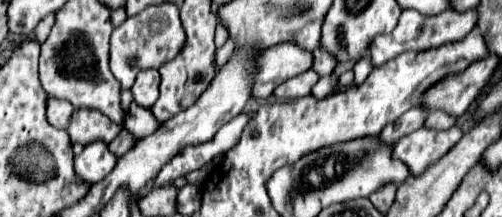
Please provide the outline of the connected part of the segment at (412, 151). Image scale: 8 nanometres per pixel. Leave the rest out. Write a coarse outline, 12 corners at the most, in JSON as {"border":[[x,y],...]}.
{"border":[[422,127],[400,139],[392,157],[420,175],[460,139],[448,131]]}

